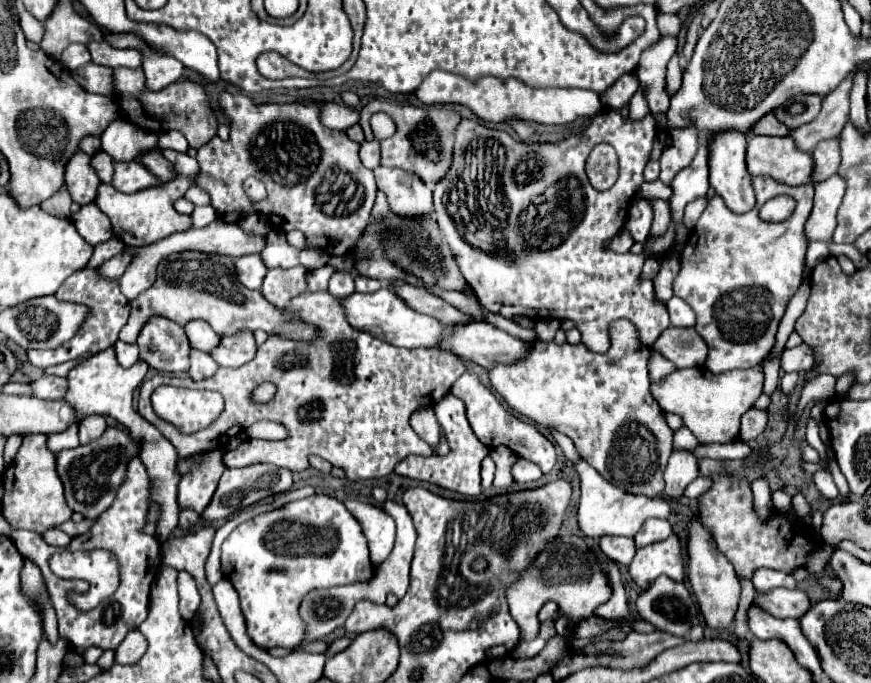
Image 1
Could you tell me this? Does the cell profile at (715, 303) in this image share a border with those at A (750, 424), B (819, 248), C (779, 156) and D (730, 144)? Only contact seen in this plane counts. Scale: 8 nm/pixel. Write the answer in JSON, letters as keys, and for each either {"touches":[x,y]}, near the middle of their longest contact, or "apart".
{"A":"apart","B":{"touches":[805,256]},"C":{"touches":[781,181]},"D":{"touches":[735,211]}}

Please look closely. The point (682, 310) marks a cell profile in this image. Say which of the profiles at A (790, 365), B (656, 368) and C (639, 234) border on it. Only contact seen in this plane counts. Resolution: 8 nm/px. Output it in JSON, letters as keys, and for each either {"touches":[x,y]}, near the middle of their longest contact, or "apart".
{"A":"apart","B":"apart","C":"apart"}

